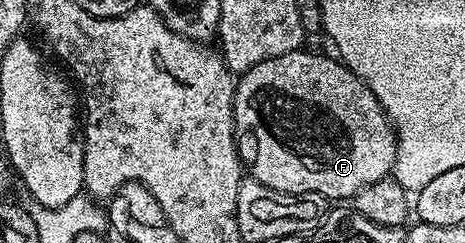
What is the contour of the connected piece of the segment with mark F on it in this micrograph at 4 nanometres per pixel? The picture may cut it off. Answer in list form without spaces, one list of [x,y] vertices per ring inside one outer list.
[[[304,48],[255,63],[236,78],[233,134],[241,164],[252,180],[280,193],[321,197],[356,197],[363,187],[386,180],[397,158],[397,132],[375,95],[336,56],[305,53]]]

